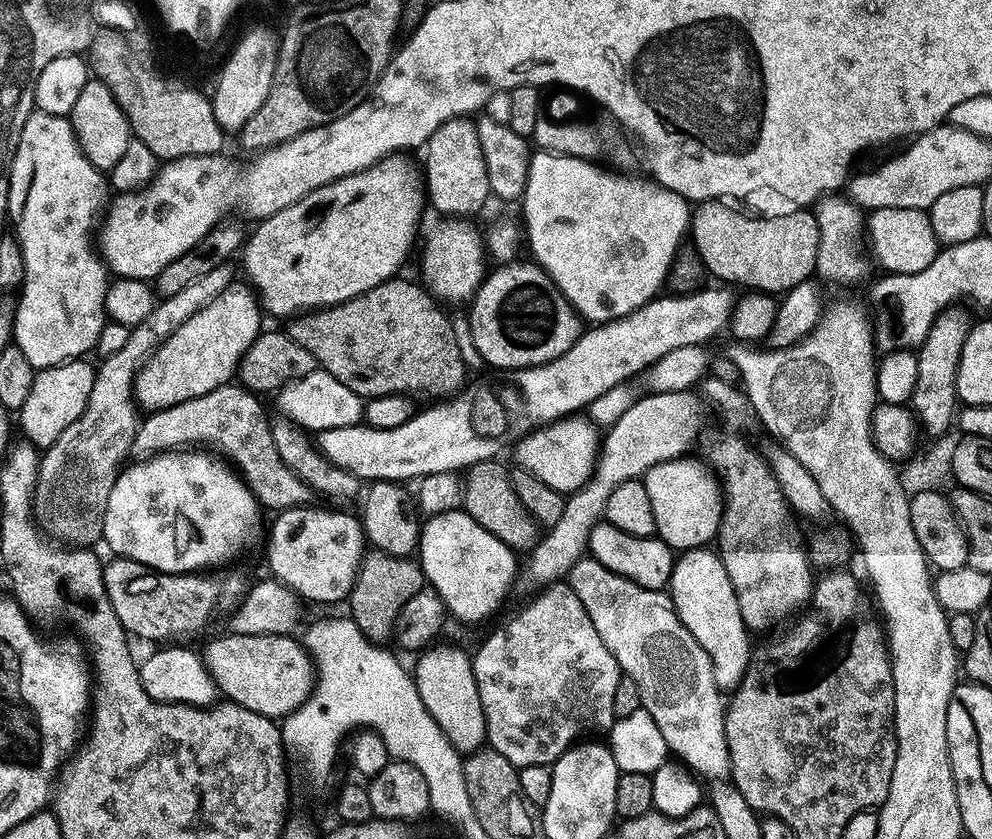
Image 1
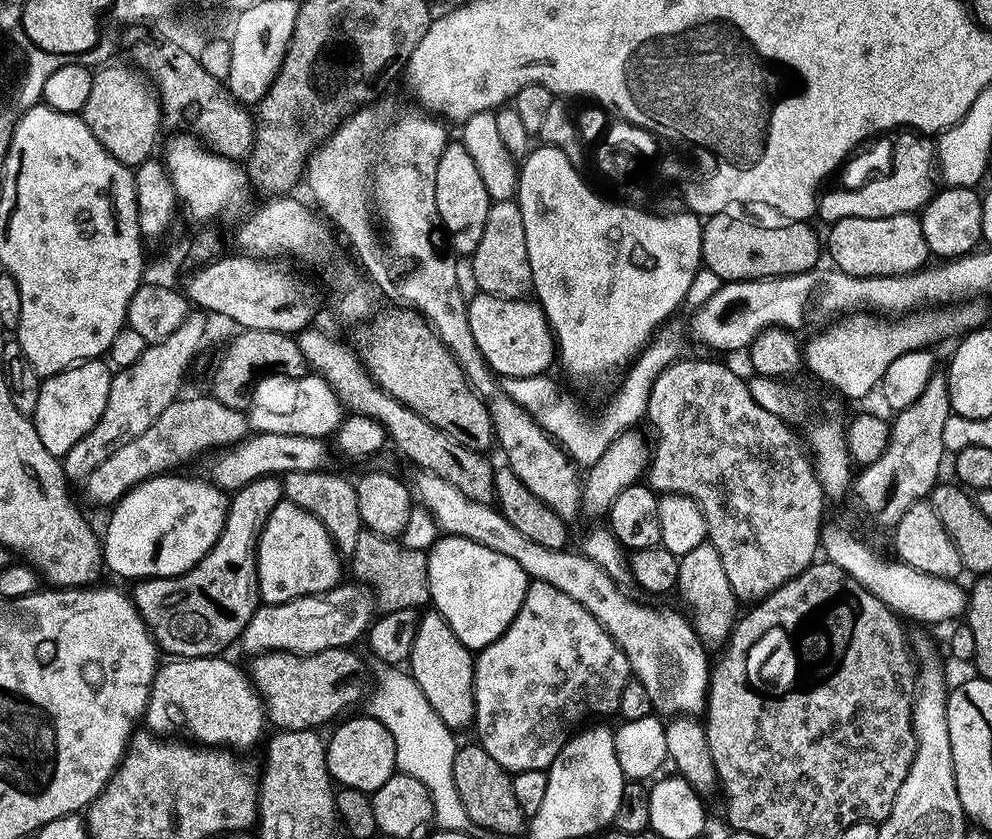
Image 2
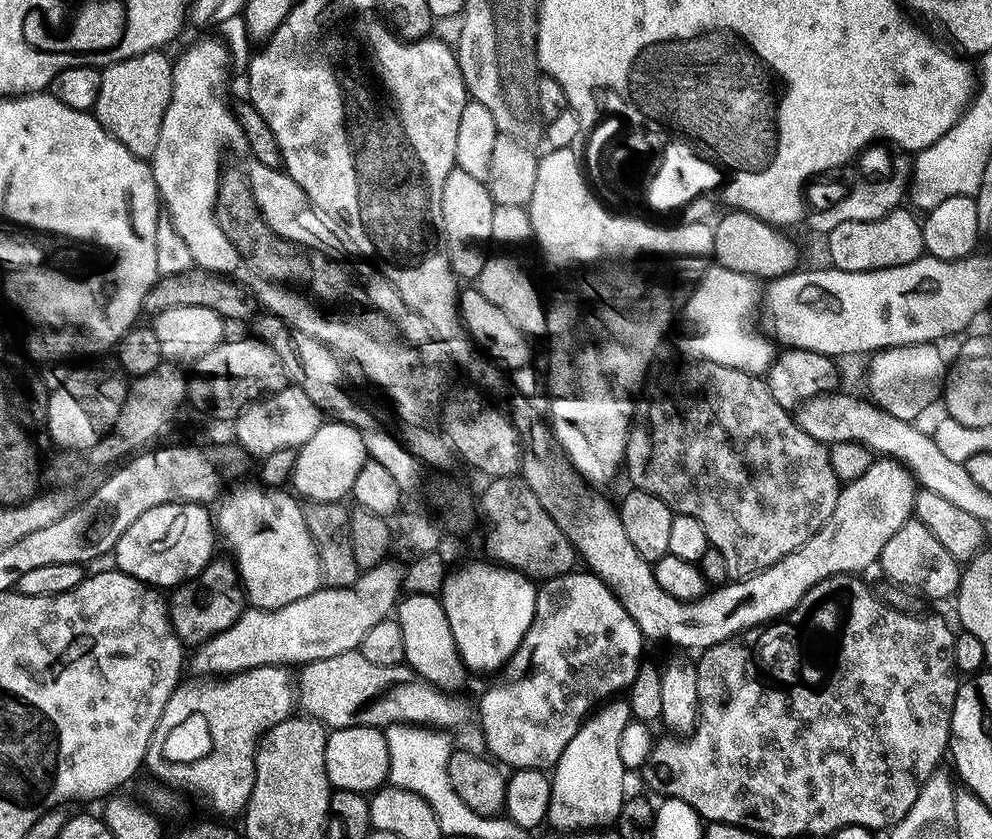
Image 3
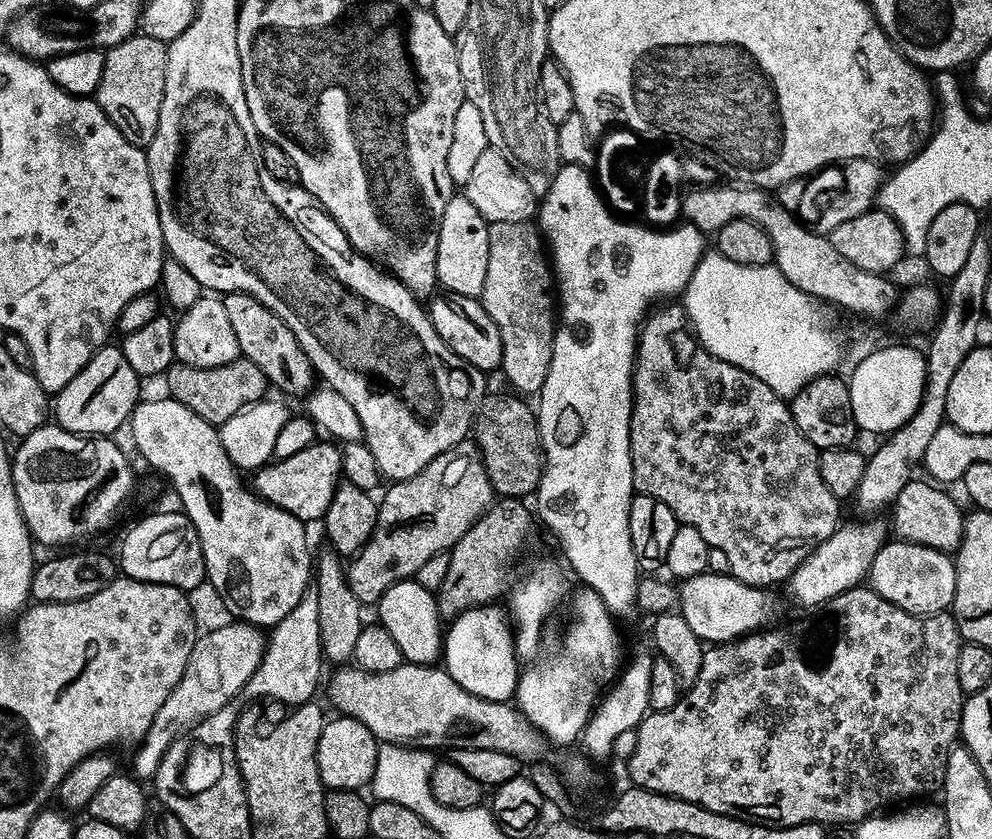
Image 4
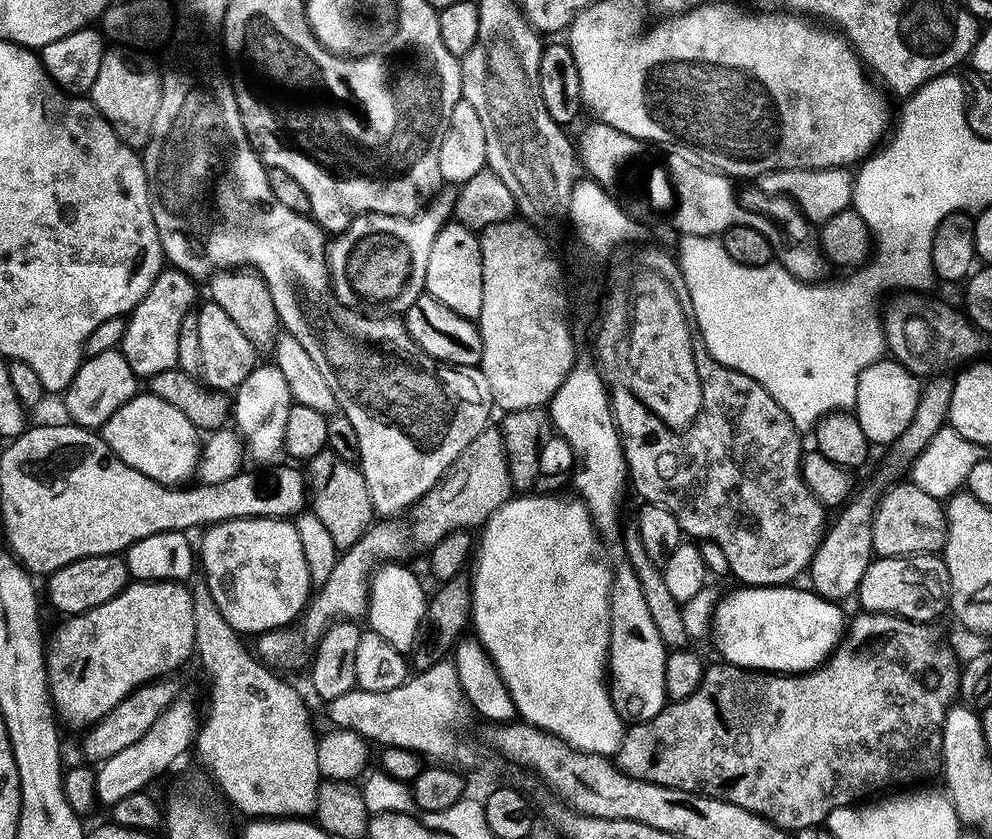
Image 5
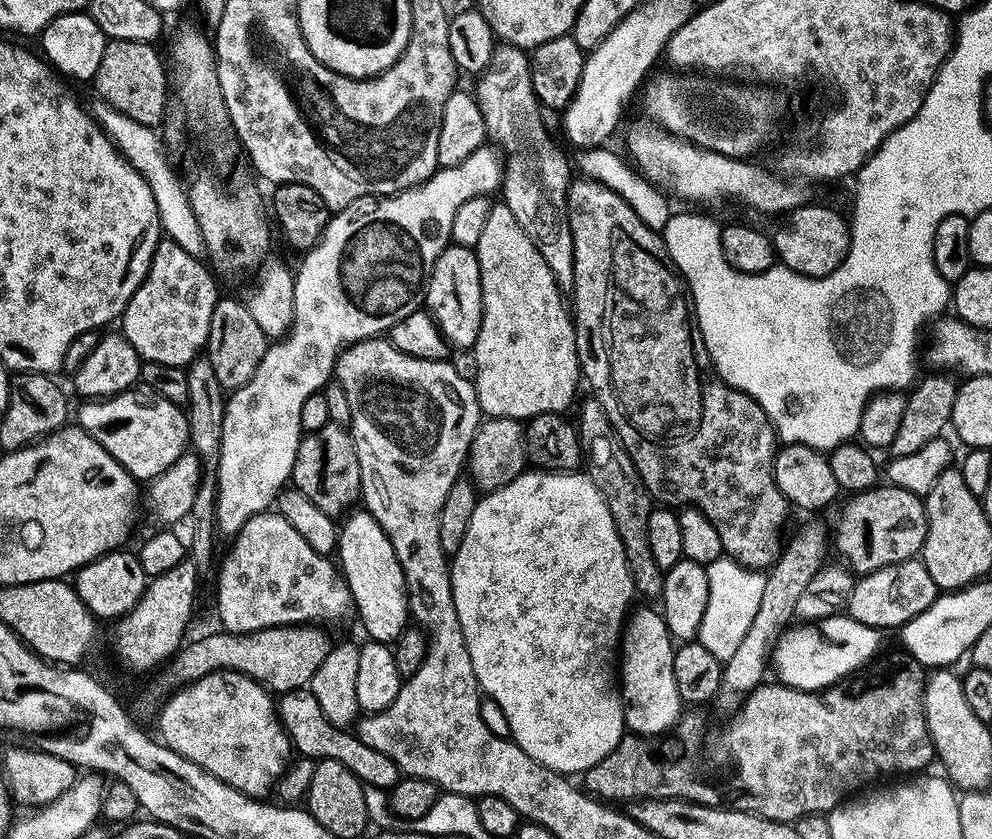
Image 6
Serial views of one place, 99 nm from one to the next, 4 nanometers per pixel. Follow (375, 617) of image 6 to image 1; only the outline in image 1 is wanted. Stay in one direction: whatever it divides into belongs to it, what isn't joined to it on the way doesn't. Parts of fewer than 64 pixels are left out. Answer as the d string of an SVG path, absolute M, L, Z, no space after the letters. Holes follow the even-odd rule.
M437 643L435 646L419 653L418 659L420 661L417 662L416 668L414 667L416 689L426 706L426 710L430 710L434 722L438 722L442 734L446 734L450 746L454 746L456 751L461 754L478 752L485 747L488 731L486 730L486 718L482 710L482 698L478 698L478 682L474 678L472 656L469 653L464 653L460 648L455 648L452 644L439 644Z

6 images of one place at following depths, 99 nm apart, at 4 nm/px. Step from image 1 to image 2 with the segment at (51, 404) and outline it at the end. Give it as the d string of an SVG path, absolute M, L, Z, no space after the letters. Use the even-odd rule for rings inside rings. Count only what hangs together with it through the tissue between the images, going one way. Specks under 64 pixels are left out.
M103 359L82 360L58 374L41 379L38 390L38 406L32 411L32 425L38 430L42 446L58 458L64 457L102 418L106 410L106 398L110 398L110 382L114 372Z

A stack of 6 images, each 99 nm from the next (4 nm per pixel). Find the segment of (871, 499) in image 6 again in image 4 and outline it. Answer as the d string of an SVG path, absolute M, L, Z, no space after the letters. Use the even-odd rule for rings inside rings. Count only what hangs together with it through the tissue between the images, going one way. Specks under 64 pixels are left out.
M913 478L906 486L902 486L902 490L896 495L890 508L890 511L892 510L891 527L901 540L908 540L911 544L930 546L939 552L955 553L962 542L965 509L960 509L956 505L955 498L944 493L947 491L943 487L927 479L924 480Z

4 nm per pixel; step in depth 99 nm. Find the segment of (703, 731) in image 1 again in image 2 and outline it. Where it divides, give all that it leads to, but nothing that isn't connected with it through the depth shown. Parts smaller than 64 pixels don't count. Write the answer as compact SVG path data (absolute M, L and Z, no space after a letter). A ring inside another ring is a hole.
M420 470L410 480L413 501L427 509L441 533L470 538L470 542L482 542L506 558L514 558L518 566L532 580L541 580L574 598L601 626L612 635L614 642L624 651L629 671L642 682L650 697L653 711L662 716L697 715L707 707L708 682L711 672L710 659L704 651L706 645L696 634L695 627L688 624L676 612L668 608L655 608L643 604L624 593L625 589L602 570L590 558L579 551L538 546L538 542L526 538L522 530L510 526L510 522L492 504L474 502L462 494L456 486L450 486L432 472Z

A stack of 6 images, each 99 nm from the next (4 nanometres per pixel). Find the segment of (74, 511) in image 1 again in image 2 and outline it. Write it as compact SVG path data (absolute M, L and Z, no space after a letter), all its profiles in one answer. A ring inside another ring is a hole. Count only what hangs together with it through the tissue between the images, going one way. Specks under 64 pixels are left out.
M193 311L160 344L150 344L129 368L119 369L110 382L110 398L106 398L106 410L102 418L70 450L64 457L64 475L69 481L83 481L96 466L99 466L118 450L124 443L138 438L140 434L151 426L163 410L170 406L181 395L180 383L184 380L184 371L188 363L196 356L196 350L204 340L204 331L208 328L209 317L203 311Z

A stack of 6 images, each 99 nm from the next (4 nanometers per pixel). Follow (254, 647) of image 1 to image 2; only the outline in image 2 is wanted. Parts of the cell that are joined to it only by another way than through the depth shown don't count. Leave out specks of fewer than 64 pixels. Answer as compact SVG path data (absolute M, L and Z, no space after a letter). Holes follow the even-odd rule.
M347 647L324 649L318 653L300 655L294 652L272 651L253 655L250 662L250 679L260 697L264 700L264 711L267 719L277 725L277 729L289 732L290 730L323 729L323 724L331 722L335 716L343 717L347 708L352 708L356 703L363 701L366 696L364 683L368 676L364 673L364 664Z

